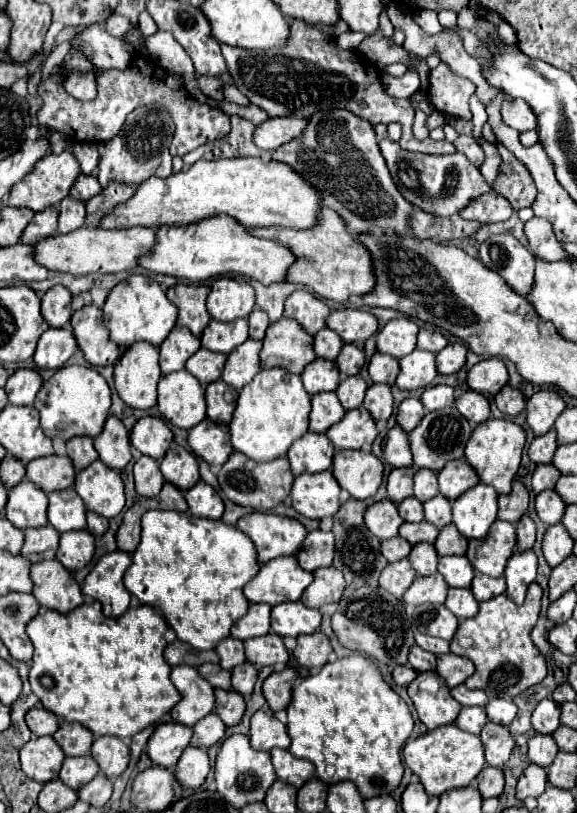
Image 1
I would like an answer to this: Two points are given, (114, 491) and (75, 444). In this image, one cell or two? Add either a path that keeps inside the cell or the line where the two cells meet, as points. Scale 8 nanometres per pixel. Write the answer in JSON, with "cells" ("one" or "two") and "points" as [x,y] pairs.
{"cells":"two","points":[[76,471],[88,467],[90,463],[93,463],[94,461],[96,461],[96,459],[99,458]]}

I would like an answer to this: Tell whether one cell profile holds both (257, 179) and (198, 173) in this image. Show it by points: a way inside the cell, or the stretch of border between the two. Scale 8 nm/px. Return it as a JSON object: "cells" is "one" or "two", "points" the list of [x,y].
{"cells":"one","points":[[254,191]]}

